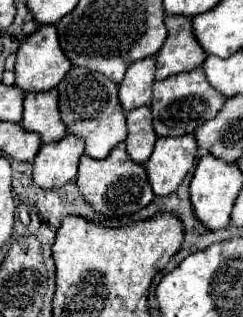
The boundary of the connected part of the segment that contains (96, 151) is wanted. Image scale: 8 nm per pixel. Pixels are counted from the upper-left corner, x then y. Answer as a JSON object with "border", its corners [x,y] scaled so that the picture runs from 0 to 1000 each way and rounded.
{"border":[[[292,215],[235,271],[243,353],[276,404],[276,423],[309,423],[350,442],[350,486],[391,505],[440,498],[440,486],[523,435],[514,360],[490,334],[481,265],[424,233],[374,233],[366,221]]]}

